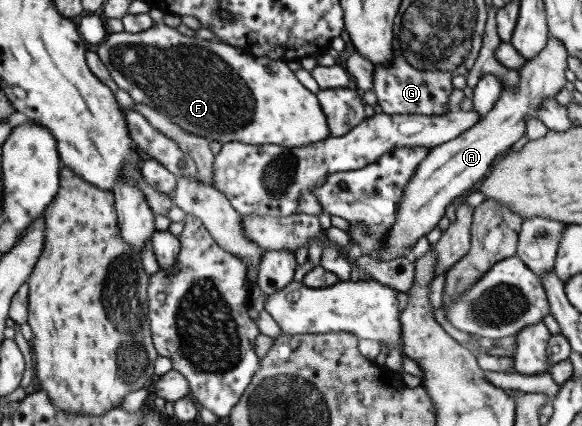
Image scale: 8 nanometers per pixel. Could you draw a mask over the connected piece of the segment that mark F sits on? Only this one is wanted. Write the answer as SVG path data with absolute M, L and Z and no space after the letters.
M157 18L154 26L148 30L143 30L134 34L133 32L108 32L107 37L97 44L95 51L98 53L101 62L106 66L112 81L119 86L120 89L127 92L132 97L132 102L139 102L146 106L151 106L160 111L160 114L167 116L174 124L182 127L182 130L208 138L214 142L244 142L250 145L282 145L287 147L305 147L315 144L315 142L323 141L330 137L330 131L327 125L327 118L322 112L317 94L312 93L298 81L294 72L288 68L287 64L281 60L268 57L257 57L246 54L241 48L232 46L231 44L220 42L220 40L205 40L199 37L190 37L181 34L174 27L170 27L163 20Z

